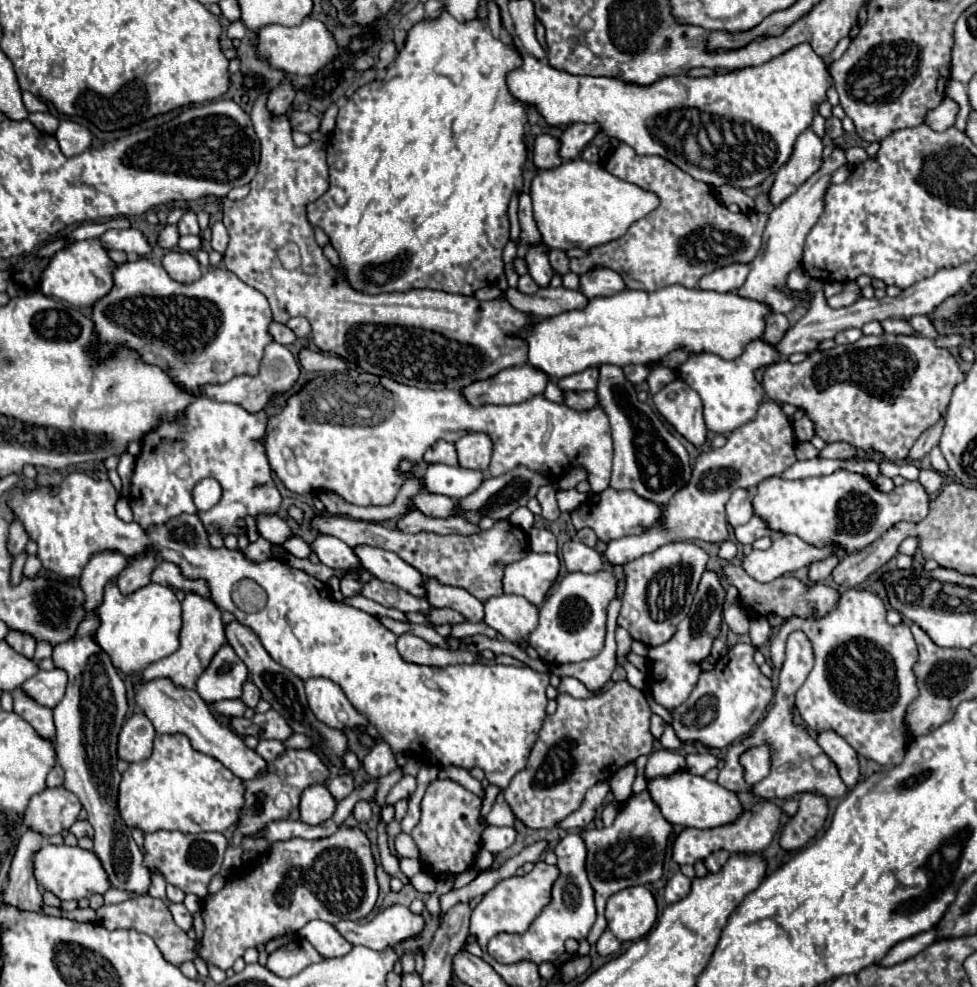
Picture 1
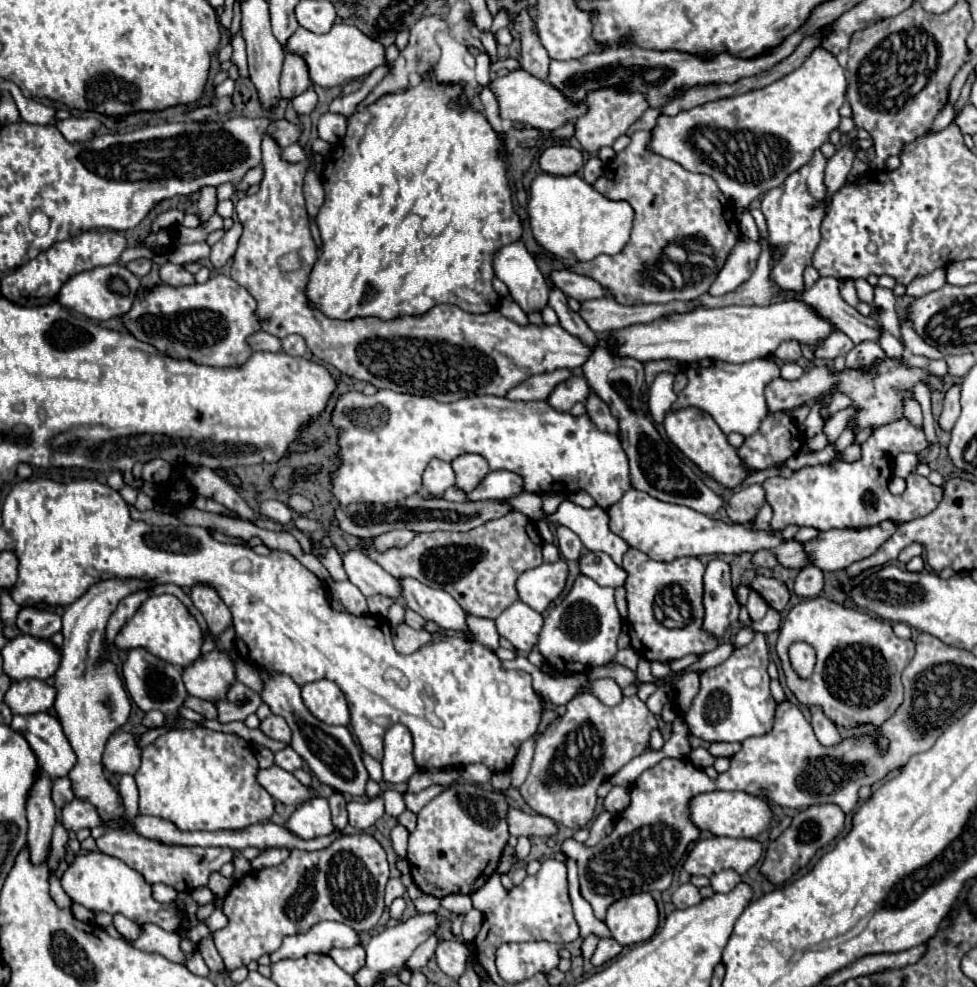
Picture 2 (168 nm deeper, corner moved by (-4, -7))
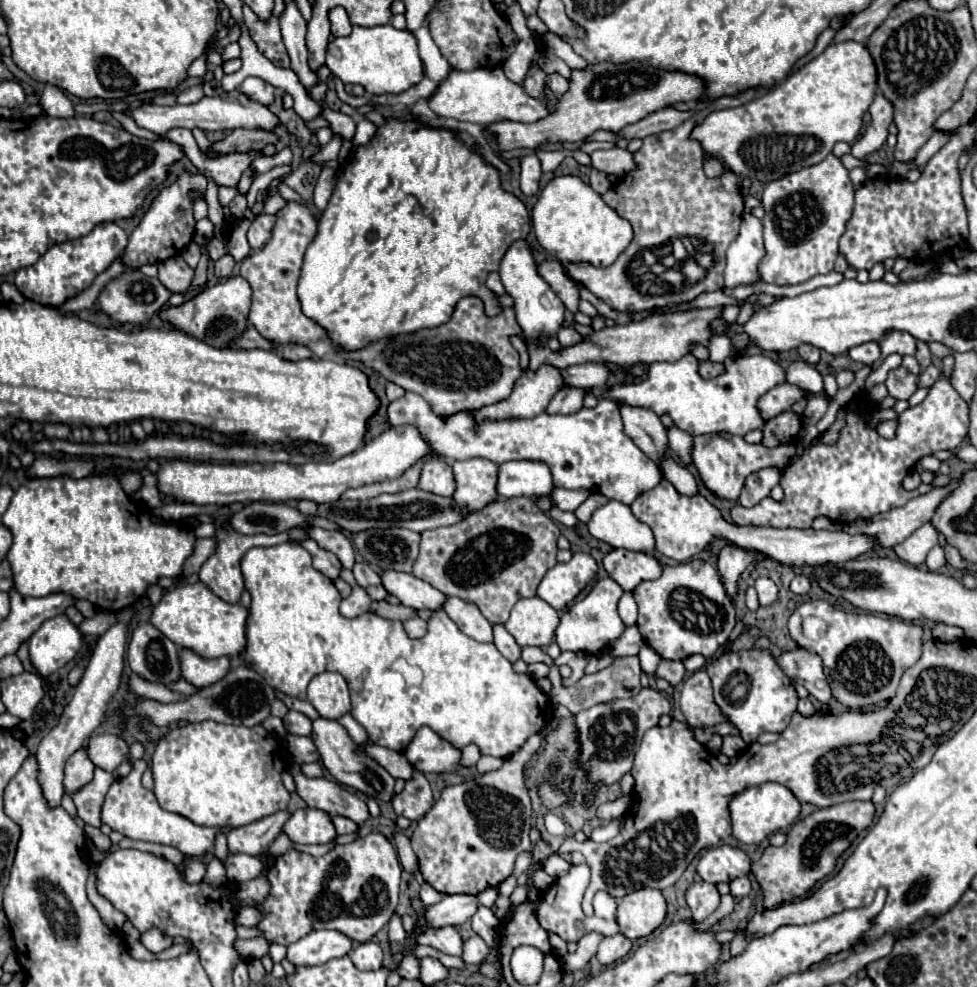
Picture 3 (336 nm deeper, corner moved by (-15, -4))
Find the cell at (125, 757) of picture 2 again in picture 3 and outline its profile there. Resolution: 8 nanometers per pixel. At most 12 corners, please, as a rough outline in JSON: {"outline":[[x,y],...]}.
{"outline":[[92,735],[84,749],[104,771],[126,761],[128,745],[116,735]]}

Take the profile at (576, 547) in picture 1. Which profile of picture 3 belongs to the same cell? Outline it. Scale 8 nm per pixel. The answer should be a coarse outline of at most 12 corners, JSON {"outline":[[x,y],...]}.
{"outline":[[614,549],[604,569],[624,591],[658,579],[664,563],[644,551]]}

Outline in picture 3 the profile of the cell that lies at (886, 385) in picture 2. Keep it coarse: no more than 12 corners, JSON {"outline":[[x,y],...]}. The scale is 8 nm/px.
{"outline":[[790,383],[758,399],[764,421],[788,411],[806,393]]}

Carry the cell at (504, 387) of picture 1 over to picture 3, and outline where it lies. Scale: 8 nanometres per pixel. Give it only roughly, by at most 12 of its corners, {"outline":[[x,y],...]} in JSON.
{"outline":[[606,363],[566,367],[566,385],[592,389],[606,383]]}

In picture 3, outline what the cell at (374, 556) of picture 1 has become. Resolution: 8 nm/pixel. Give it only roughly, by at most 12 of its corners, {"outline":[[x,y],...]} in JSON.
{"outline":[[462,599],[442,607],[472,639],[492,643],[492,625]]}

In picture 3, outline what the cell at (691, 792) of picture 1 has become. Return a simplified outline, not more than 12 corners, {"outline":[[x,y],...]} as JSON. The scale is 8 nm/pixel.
{"outline":[[780,783],[730,803],[734,837],[762,843],[796,823],[800,801]]}

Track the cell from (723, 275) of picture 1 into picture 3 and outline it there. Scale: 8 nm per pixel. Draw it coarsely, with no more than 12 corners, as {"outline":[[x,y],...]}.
{"outline":[[742,215],[726,251],[726,287],[758,281],[762,223]]}

